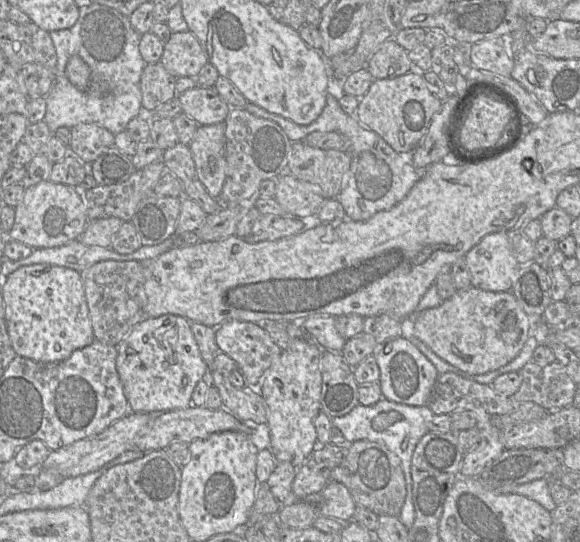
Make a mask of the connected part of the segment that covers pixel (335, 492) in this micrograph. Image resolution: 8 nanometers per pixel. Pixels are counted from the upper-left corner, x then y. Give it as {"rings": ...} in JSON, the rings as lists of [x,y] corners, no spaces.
{"rings":[[[329,481],[319,494],[318,514],[341,522],[353,520],[356,503],[348,488],[337,481]]]}

